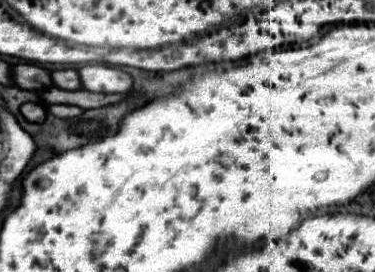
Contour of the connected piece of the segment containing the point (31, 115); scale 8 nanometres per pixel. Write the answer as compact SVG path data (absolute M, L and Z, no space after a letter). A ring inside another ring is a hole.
M26 102L20 106L20 112L26 120L30 122L42 122L46 118L46 108L42 104L36 104L36 102Z

